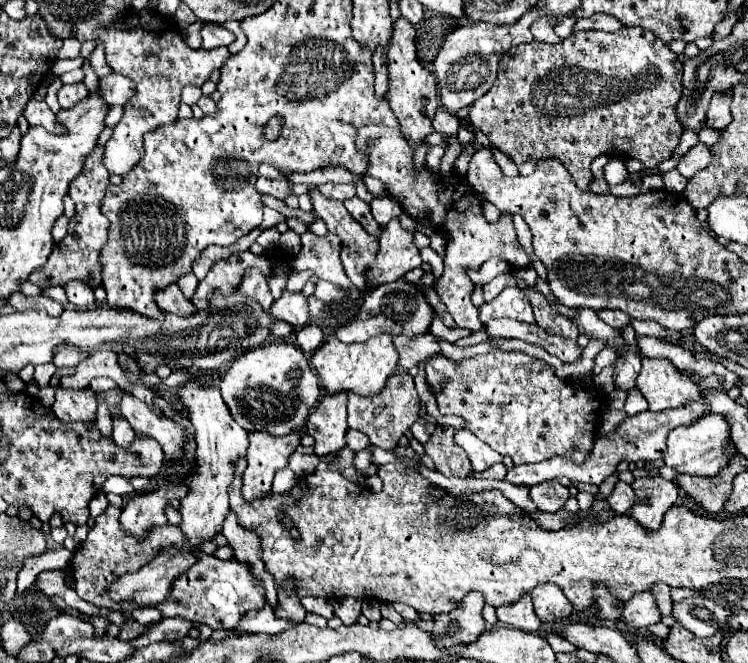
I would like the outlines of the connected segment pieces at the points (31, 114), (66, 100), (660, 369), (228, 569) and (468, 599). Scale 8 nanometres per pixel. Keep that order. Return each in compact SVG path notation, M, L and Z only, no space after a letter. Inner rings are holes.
M30 98L30 102L26 104L26 110L24 110L24 116L30 122L30 126L42 126L52 134L64 134L66 132L64 124L56 118L56 114L48 108L48 104L44 100Z
M76 82L76 84L64 84L58 90L58 102L62 108L72 108L72 104L76 104L76 100L82 100L88 94L88 88L84 82Z
M642 358L642 370L636 382L650 404L648 408L654 412L678 408L698 392L698 386L692 384L688 376L680 374L668 358Z
M196 552L196 562L172 582L170 596L156 604L162 616L184 616L196 624L208 624L212 630L236 628L238 620L248 610L264 608L262 586L254 584L250 570L238 560L218 560L210 554Z
M468 592L468 596L464 596L458 604L458 608L448 614L434 616L436 626L432 634L436 636L436 644L456 646L476 640L476 636L486 630L486 620L482 618L484 604L486 602L480 592Z

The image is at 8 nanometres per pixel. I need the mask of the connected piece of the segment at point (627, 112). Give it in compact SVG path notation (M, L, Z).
M644 28L572 32L556 46L532 40L510 48L500 60L500 72L492 88L472 104L468 122L480 128L500 152L508 154L522 176L530 176L540 160L556 158L570 172L576 186L588 192L594 180L590 164L600 154L634 158L646 170L654 170L672 156L684 134L684 124L676 118L676 104L682 98L680 80L682 64L678 56Z

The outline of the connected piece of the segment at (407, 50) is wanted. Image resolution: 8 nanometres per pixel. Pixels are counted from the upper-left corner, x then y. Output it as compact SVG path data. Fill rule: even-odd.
M404 16L394 20L394 30L388 42L388 72L392 80L392 92L388 92L388 104L396 114L396 118L400 120L400 132L404 134L404 138L410 142L412 148L418 148L422 138L434 130L432 118L438 110L438 92L436 92L438 88L434 74L428 72L416 56L414 38L416 38L416 28Z

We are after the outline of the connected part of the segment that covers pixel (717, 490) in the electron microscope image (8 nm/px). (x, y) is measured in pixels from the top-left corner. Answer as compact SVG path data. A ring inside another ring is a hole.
M680 474L674 480L678 486L686 490L698 504L702 504L710 514L722 512L726 506L730 492L732 492L732 480L728 478L702 478L702 476L690 476L690 474Z

